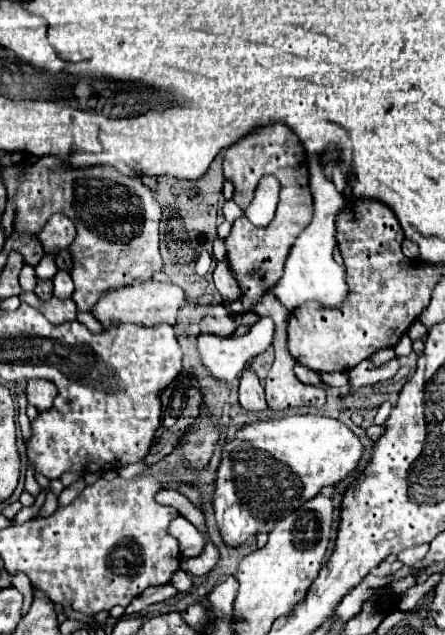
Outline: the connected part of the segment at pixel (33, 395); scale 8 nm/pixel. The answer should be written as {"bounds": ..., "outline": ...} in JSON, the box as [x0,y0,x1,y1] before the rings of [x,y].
{"bounds":[26,378,58,412],"outline":[[[32,378],[32,380],[28,380],[26,394],[28,394],[28,404],[36,406],[42,412],[42,410],[48,410],[52,406],[58,390],[56,390],[54,382],[50,382],[50,380]]]}

